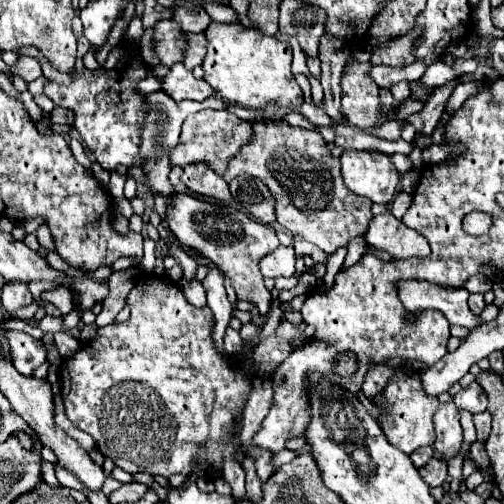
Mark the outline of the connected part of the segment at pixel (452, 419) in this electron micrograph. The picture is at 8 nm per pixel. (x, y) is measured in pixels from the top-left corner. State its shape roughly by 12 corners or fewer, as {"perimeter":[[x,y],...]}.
{"perimeter":[[455,404],[435,414],[439,450],[447,462],[461,454],[463,428]]}

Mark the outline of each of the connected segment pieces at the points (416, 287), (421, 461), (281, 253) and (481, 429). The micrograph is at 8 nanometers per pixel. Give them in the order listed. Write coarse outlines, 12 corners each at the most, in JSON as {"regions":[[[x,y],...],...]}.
{"regions":[[[429,282],[399,284],[407,310],[435,308],[451,324],[479,326],[465,288]],[[421,447],[410,455],[417,469],[433,457],[433,449]],[[279,246],[261,264],[265,278],[293,276],[295,252]],[[473,414],[477,440],[485,442],[491,432],[491,414]]]}

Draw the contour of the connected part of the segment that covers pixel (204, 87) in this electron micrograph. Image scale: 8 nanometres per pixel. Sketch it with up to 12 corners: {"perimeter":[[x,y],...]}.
{"perimeter":[[181,62],[163,78],[163,92],[175,102],[205,100],[213,88]]}

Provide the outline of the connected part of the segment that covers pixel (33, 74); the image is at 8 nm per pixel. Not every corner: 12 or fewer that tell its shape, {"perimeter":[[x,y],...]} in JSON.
{"perimeter":[[19,56],[15,70],[27,82],[43,74],[39,60]]}

